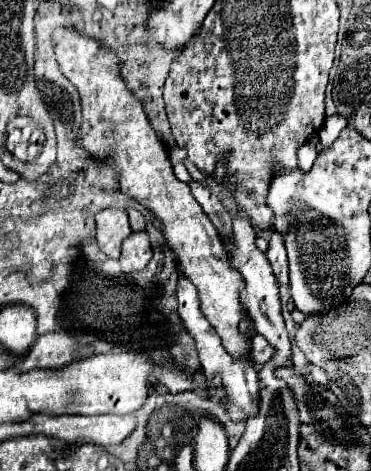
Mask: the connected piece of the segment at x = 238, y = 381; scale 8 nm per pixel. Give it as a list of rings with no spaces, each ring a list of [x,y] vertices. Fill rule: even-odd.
[[[182,273],[178,275],[178,291],[176,291],[176,295],[178,295],[178,301],[180,301],[178,315],[180,315],[186,331],[192,335],[192,339],[196,343],[204,375],[208,379],[214,377],[214,375],[222,377],[222,385],[224,385],[224,391],[226,391],[226,409],[228,409],[228,415],[234,421],[238,421],[238,423],[246,421],[252,413],[258,411],[258,399],[260,399],[258,397],[258,369],[254,367],[254,363],[244,361],[244,357],[232,357],[224,349],[222,339],[218,337],[218,333],[212,329],[212,325],[206,321],[206,317],[200,311],[198,291],[194,289],[194,285]]]

